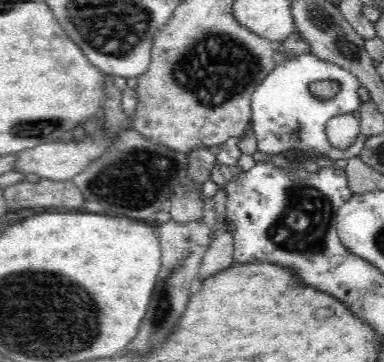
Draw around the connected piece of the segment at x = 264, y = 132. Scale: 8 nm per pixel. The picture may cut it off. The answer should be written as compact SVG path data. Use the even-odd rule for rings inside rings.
M301 54L291 59L279 60L275 65L275 68L271 70L269 74L265 77L263 82L259 83L259 86L255 88L253 96L251 98L251 126L254 130L256 136L256 143L258 148L258 157L271 158L273 160L282 163L288 172L295 175L304 174L303 166L299 164L300 161L307 160L307 158L319 158L319 156L327 156L334 162L344 163L347 159L357 156L360 154L361 150L365 147L364 138L359 142L355 142L348 146L347 148L341 149L333 147L327 138L327 133L325 132L327 123L332 118L336 116L341 116L342 114L356 114L359 105L363 102L359 98L360 82L358 78L351 74L348 70L333 64L332 62L327 62L326 60L321 60L317 56L309 54ZM317 80L336 80L340 84L340 91L332 99L316 99L313 94L309 91L309 86ZM289 150L301 150L303 152L302 160L297 158L295 155L290 155Z

